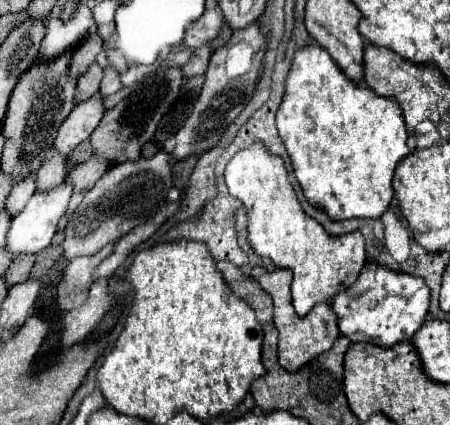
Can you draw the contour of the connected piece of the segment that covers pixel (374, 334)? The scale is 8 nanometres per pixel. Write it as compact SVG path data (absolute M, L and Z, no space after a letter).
M367 264L359 274L355 286L339 292L331 302L337 314L337 324L343 336L351 342L371 342L375 346L391 348L399 342L411 342L413 334L425 322L429 312L429 288L423 278L411 274L397 274L389 268Z

